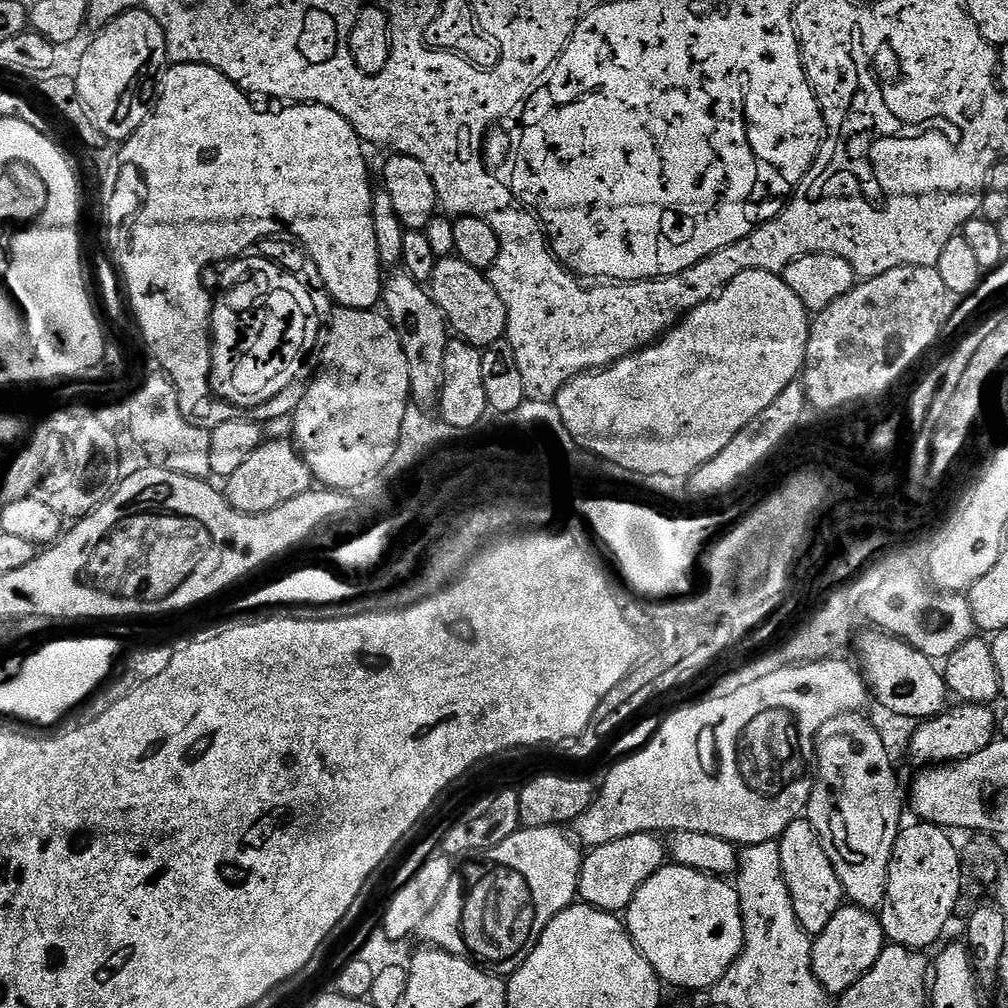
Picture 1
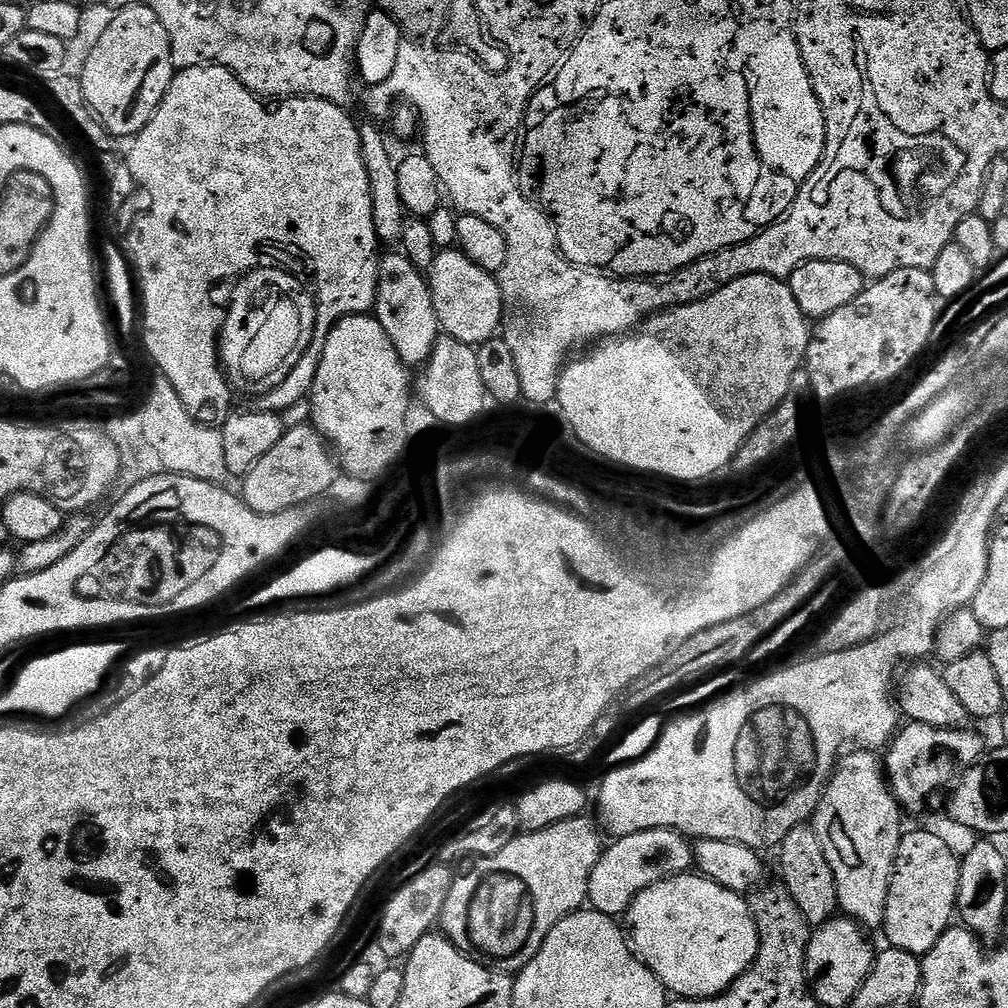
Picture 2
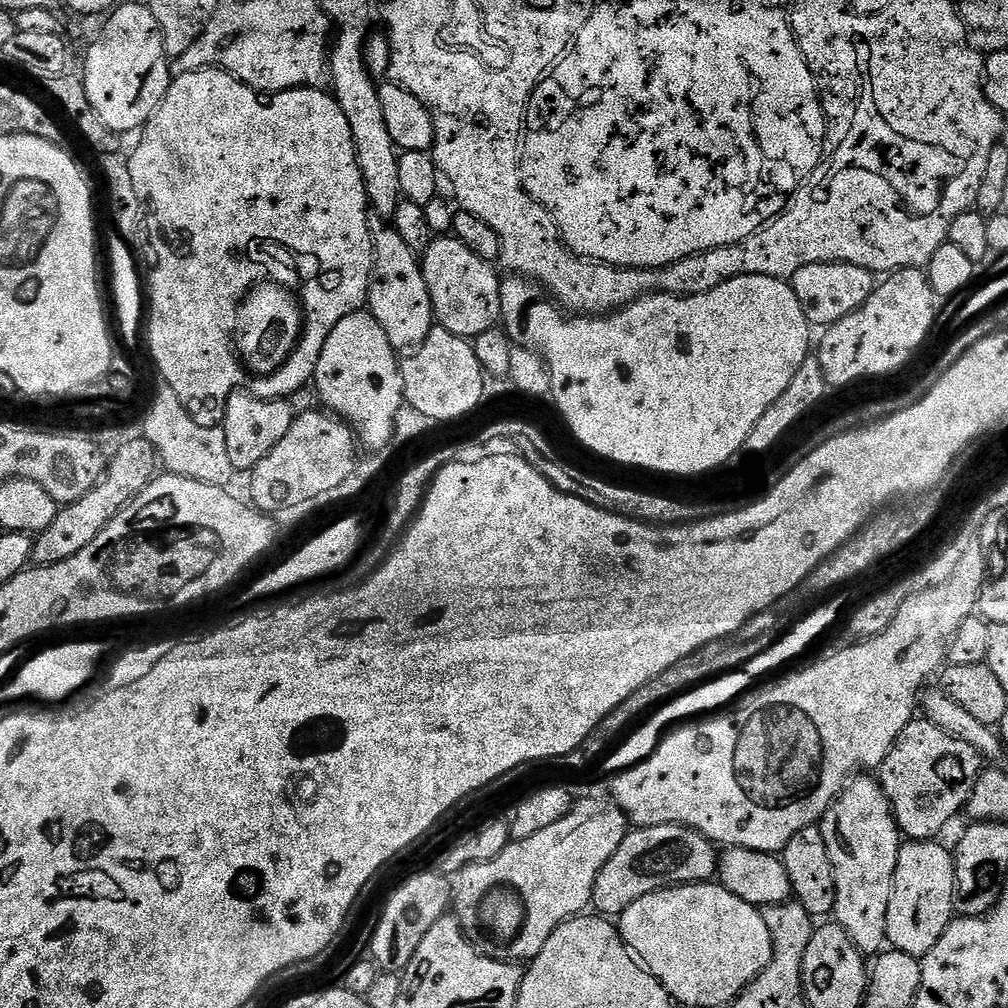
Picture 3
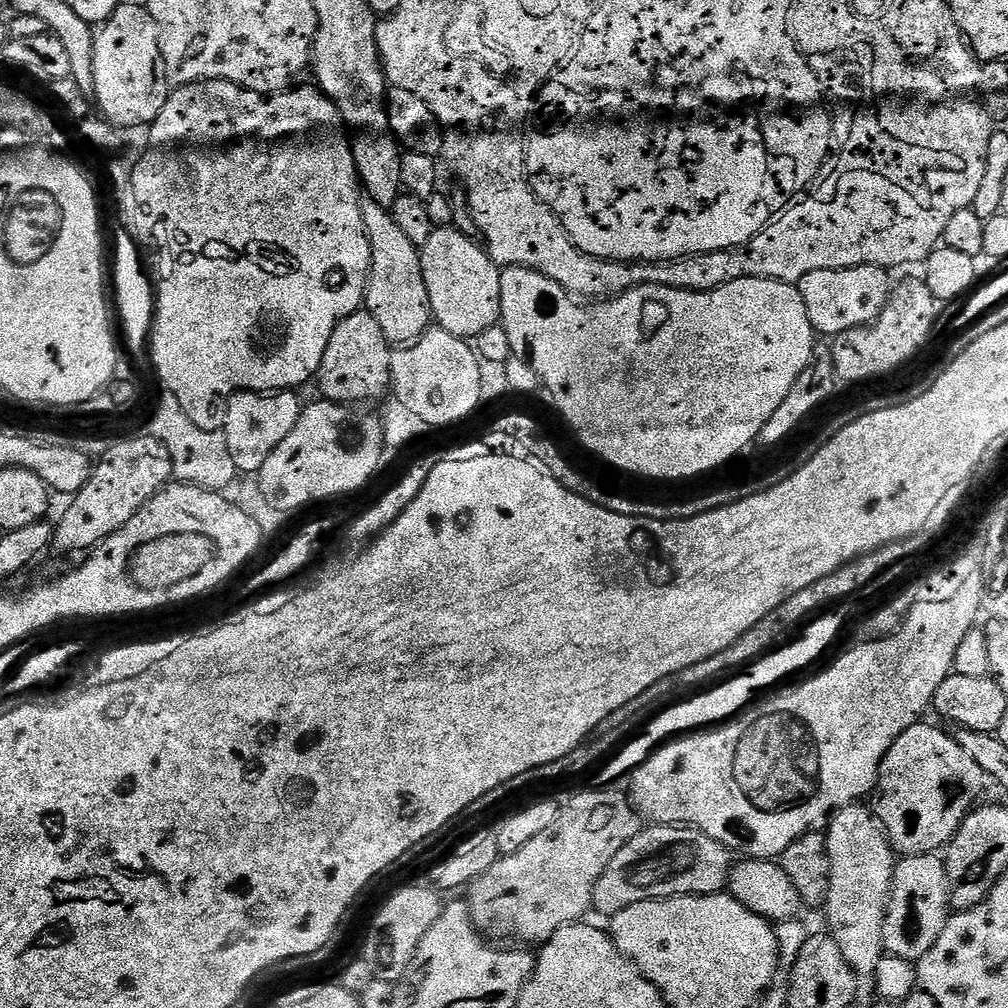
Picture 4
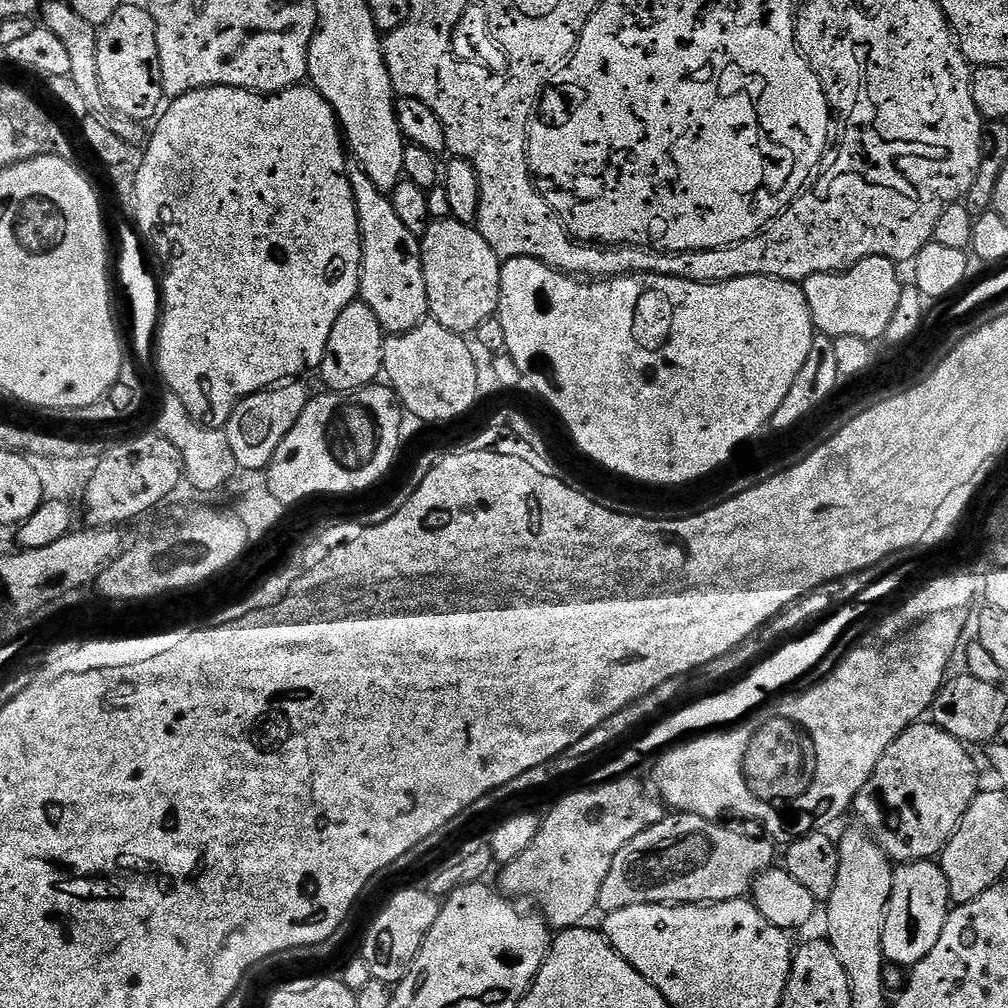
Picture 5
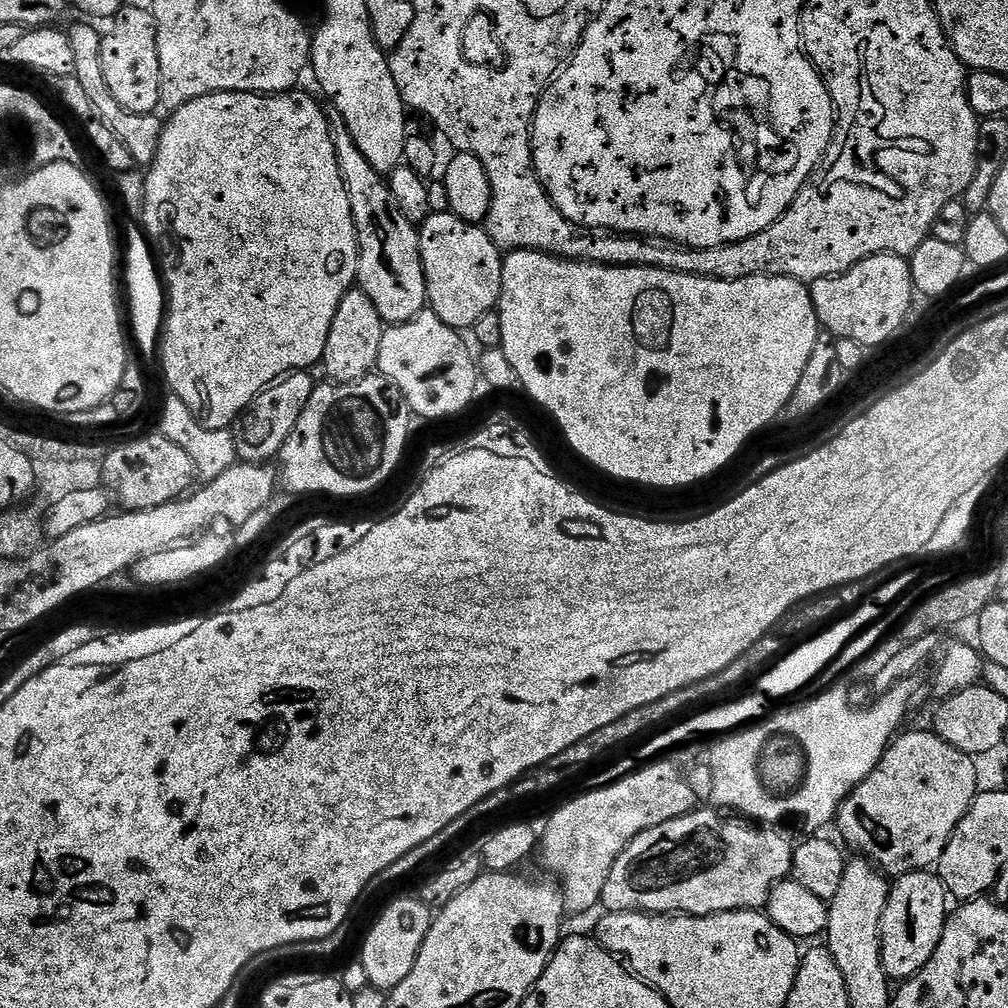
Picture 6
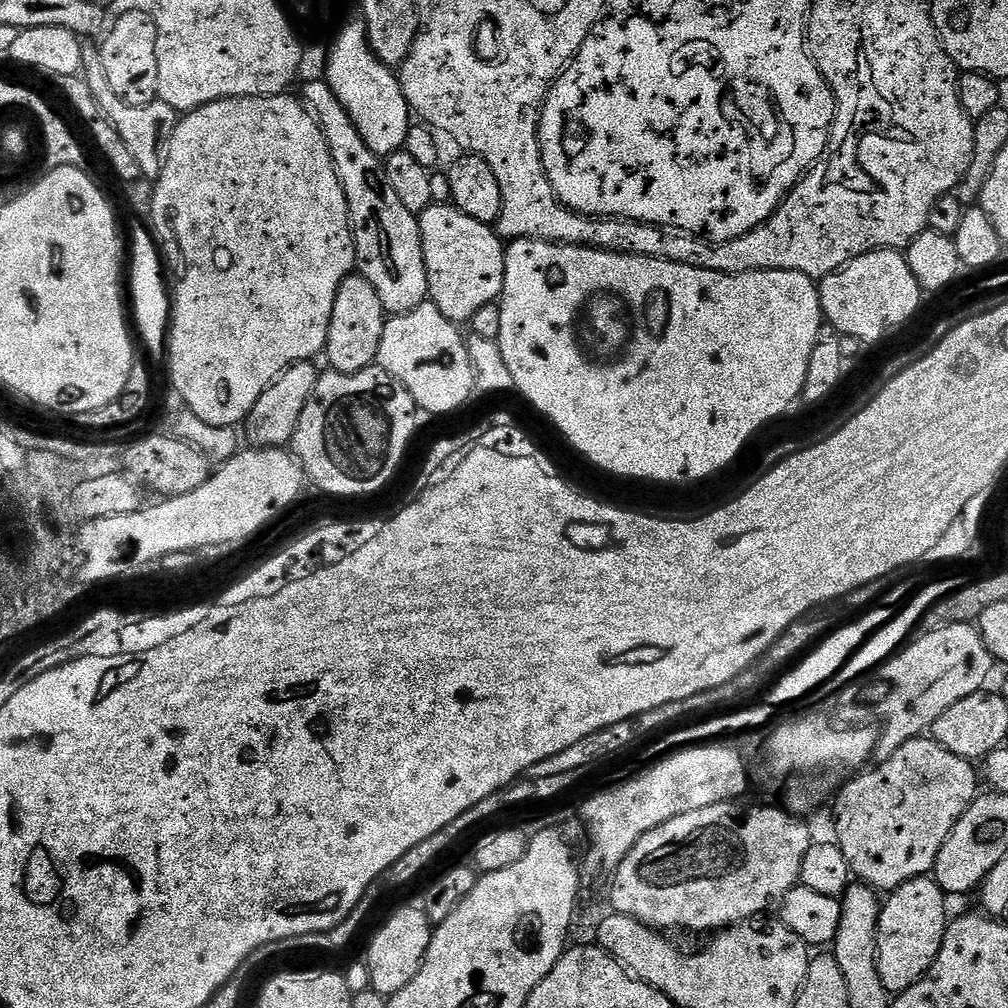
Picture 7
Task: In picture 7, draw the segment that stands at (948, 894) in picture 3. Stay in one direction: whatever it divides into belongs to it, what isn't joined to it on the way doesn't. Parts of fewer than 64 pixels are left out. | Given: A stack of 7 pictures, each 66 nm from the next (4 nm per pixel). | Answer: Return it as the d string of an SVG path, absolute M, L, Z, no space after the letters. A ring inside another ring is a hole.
M919 876L906 882L883 901L880 924L876 928L876 965L882 986L890 994L905 992L930 970L938 950L942 950L944 931L948 929L950 915L944 905L946 893L936 885L935 879Z

